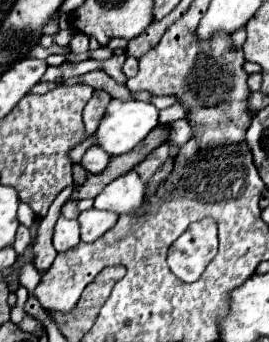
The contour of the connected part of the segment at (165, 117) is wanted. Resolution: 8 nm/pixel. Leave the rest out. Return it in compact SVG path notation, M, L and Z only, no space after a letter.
M176 103L168 108L162 109L159 111L159 123L167 124L171 121L177 119L182 119L186 115L186 111L183 106L179 103Z

